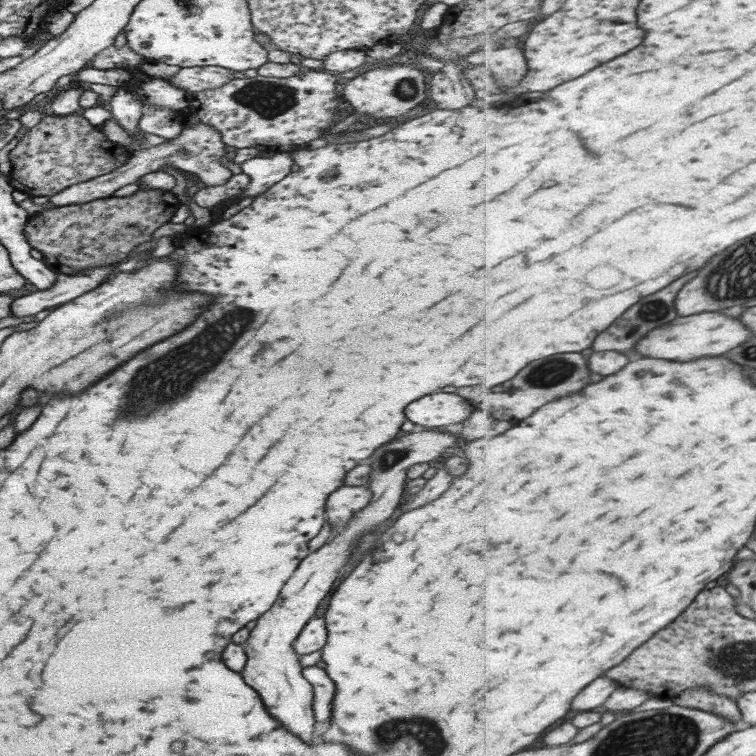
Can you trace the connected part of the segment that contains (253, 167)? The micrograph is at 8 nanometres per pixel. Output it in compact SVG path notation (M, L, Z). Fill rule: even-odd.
M275 152L269 157L255 157L240 163L241 173L250 178L246 189L238 199L255 196L279 182L286 174L291 172L294 160L288 152Z

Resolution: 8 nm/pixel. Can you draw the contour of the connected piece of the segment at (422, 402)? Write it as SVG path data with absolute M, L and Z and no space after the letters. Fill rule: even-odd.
M429 394L405 406L405 418L417 426L439 430L450 424L463 423L475 410L469 402L455 394Z

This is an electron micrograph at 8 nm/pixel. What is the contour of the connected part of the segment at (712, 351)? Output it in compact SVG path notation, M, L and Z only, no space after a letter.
M711 312L711 314L695 314L687 318L677 318L669 326L661 326L657 330L639 340L637 354L643 358L663 358L663 360L679 360L689 362L703 356L721 356L741 344L745 344L749 338L753 338L753 332L737 318L725 318L725 314Z

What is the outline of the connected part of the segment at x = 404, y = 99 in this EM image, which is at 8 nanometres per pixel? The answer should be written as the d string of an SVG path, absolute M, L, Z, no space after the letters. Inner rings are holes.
M397 63L388 66L375 65L339 87L341 98L353 108L351 112L372 119L397 118L415 108L425 98L427 76L420 69Z

